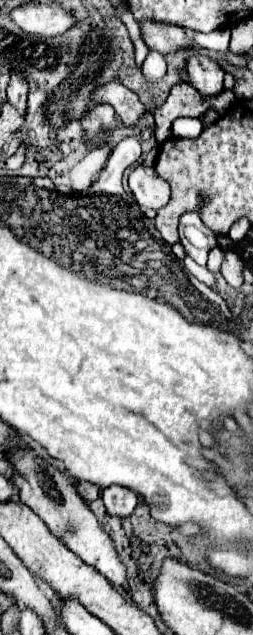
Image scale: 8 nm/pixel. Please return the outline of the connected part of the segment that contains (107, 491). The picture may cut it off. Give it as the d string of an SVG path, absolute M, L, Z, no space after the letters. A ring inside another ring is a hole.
M107 486L101 492L105 508L111 516L129 516L137 506L137 494L125 486Z

